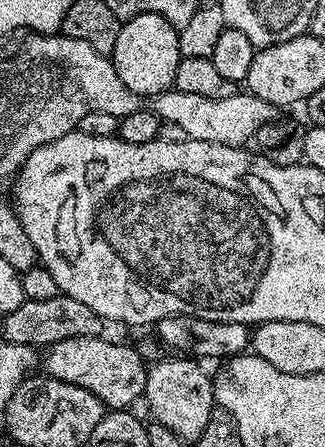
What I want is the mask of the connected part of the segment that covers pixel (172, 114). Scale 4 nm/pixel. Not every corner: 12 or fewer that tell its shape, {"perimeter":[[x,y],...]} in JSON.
{"perimeter":[[175,87],[151,98],[161,121],[193,141],[247,146],[277,106]]}

